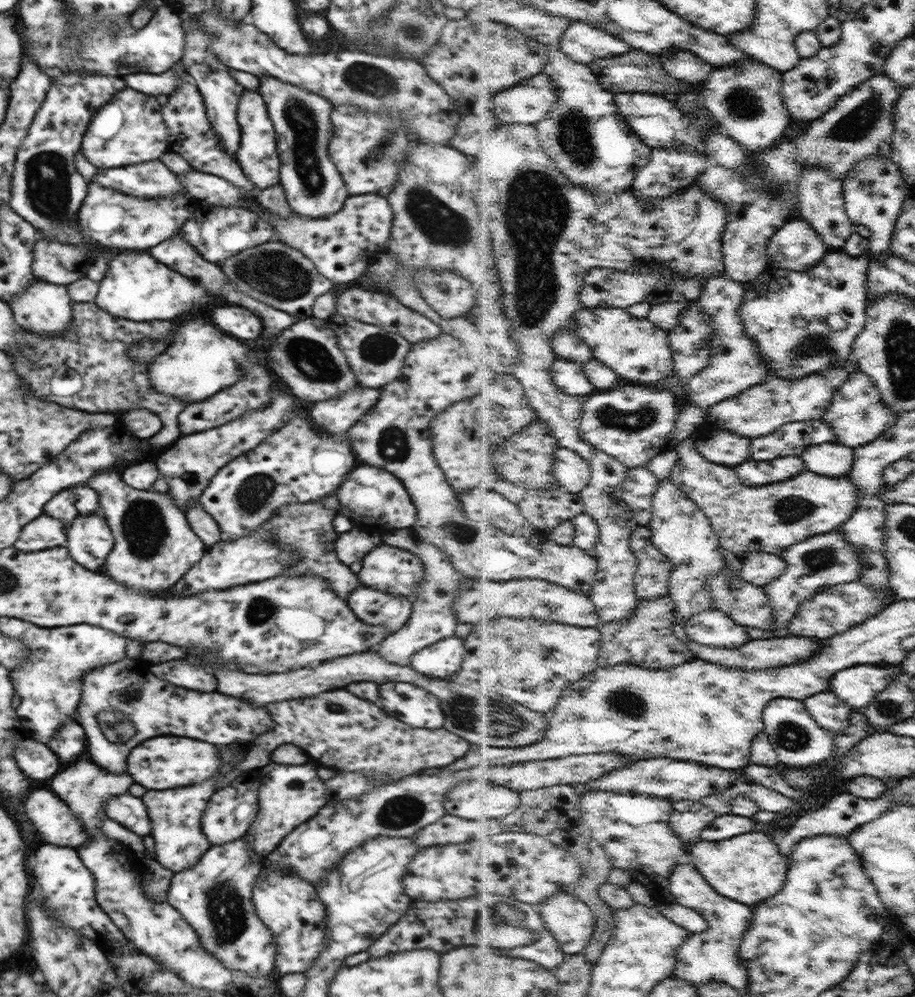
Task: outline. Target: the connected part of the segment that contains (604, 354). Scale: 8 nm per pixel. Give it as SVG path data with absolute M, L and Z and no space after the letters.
M584 308L575 316L578 335L625 382L656 388L666 387L674 376L675 358L670 333L650 318L632 316L626 308Z

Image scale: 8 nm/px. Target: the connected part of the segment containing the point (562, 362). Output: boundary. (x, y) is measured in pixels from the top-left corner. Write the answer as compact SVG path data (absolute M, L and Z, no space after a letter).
M559 358L554 364L552 374L554 374L554 382L564 392L571 395L579 395L586 399L597 391L588 374L586 374L583 364Z

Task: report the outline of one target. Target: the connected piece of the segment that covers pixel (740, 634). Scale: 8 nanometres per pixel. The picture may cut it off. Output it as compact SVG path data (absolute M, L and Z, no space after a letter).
M718 609L701 612L688 620L686 631L690 639L720 648L744 647L756 636L751 629L738 624L737 620Z

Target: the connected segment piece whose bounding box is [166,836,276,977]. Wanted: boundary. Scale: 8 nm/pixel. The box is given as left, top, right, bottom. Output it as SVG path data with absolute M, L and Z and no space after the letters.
M245 836L226 844L212 845L192 868L173 873L166 901L196 931L201 947L213 954L222 966L243 974L267 977L274 968L276 947L270 929L258 918L252 902L254 883L264 870L262 863L253 856Z

